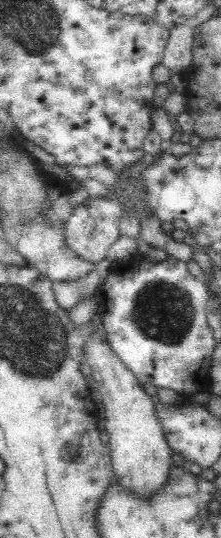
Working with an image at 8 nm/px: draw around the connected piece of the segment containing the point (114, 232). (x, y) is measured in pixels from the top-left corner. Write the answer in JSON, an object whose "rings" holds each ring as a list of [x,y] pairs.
{"rings":[[[110,191],[106,197],[89,196],[82,204],[75,206],[66,221],[64,241],[67,247],[73,249],[75,254],[84,261],[96,263],[106,257],[108,248],[120,236],[120,215],[122,215],[122,204]]]}

